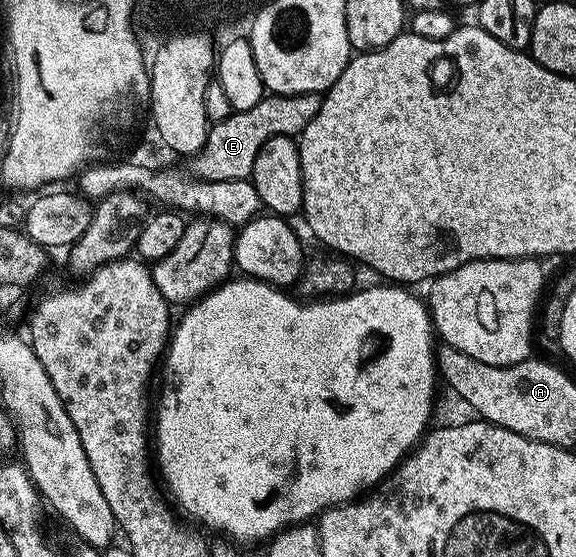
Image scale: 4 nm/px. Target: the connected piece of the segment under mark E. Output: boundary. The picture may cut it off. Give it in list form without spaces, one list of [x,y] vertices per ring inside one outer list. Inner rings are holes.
[[[309,92],[303,96],[276,96],[267,94],[262,97],[252,110],[243,112],[231,111],[228,118],[219,124],[210,124],[206,134],[206,145],[193,157],[193,175],[199,180],[248,180],[252,174],[252,166],[256,162],[256,154],[260,154],[260,146],[268,142],[268,138],[277,136],[297,137],[316,118],[316,110],[320,110],[323,93]]]

